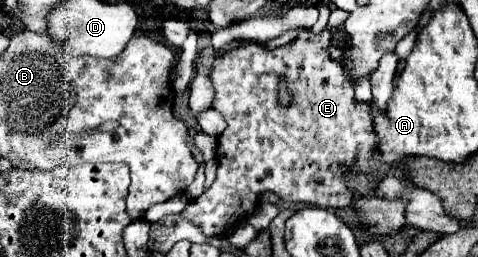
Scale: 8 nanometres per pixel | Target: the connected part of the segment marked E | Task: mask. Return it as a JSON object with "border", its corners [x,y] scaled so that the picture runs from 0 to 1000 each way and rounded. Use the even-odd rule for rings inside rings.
{"border":[[[634,113],[621,160],[571,198],[559,198],[550,167],[517,160],[483,191],[479,206],[454,214],[441,276],[441,315],[454,346],[450,424],[475,471],[475,502],[458,533],[454,572],[454,696],[446,704],[441,735],[433,735],[412,782],[400,782],[383,821],[383,844],[408,868],[433,930],[467,914],[475,907],[475,891],[496,883],[508,860],[508,837],[513,852],[525,844],[538,798],[542,743],[567,743],[600,790],[634,782],[676,813],[718,813],[734,790],[734,751],[709,689],[705,634],[730,626],[759,642],[764,658],[785,658],[780,611],[789,603],[789,533],[776,502],[776,424],[768,401],[738,393],[738,331],[713,268],[709,237],[692,230],[680,206],[684,175],[692,175],[692,121],[680,113],[676,128],[655,136],[646,113]],[[592,292],[613,362],[609,416],[588,416],[579,401],[579,331]]]}

